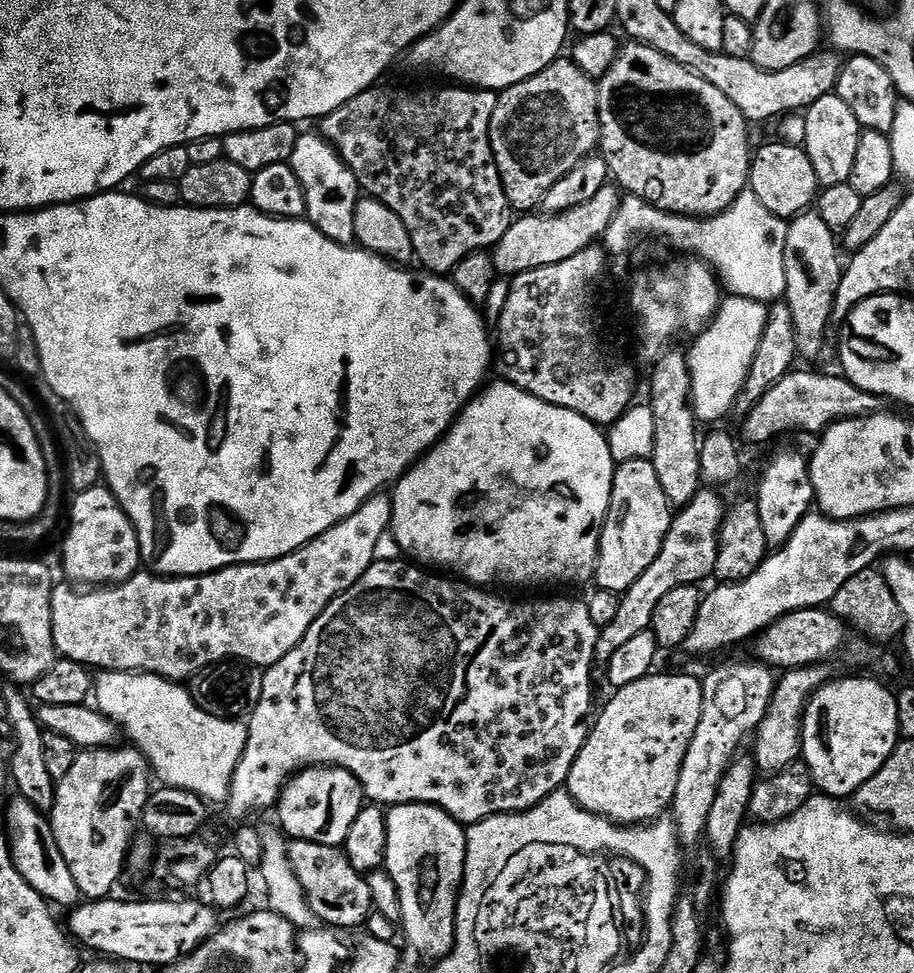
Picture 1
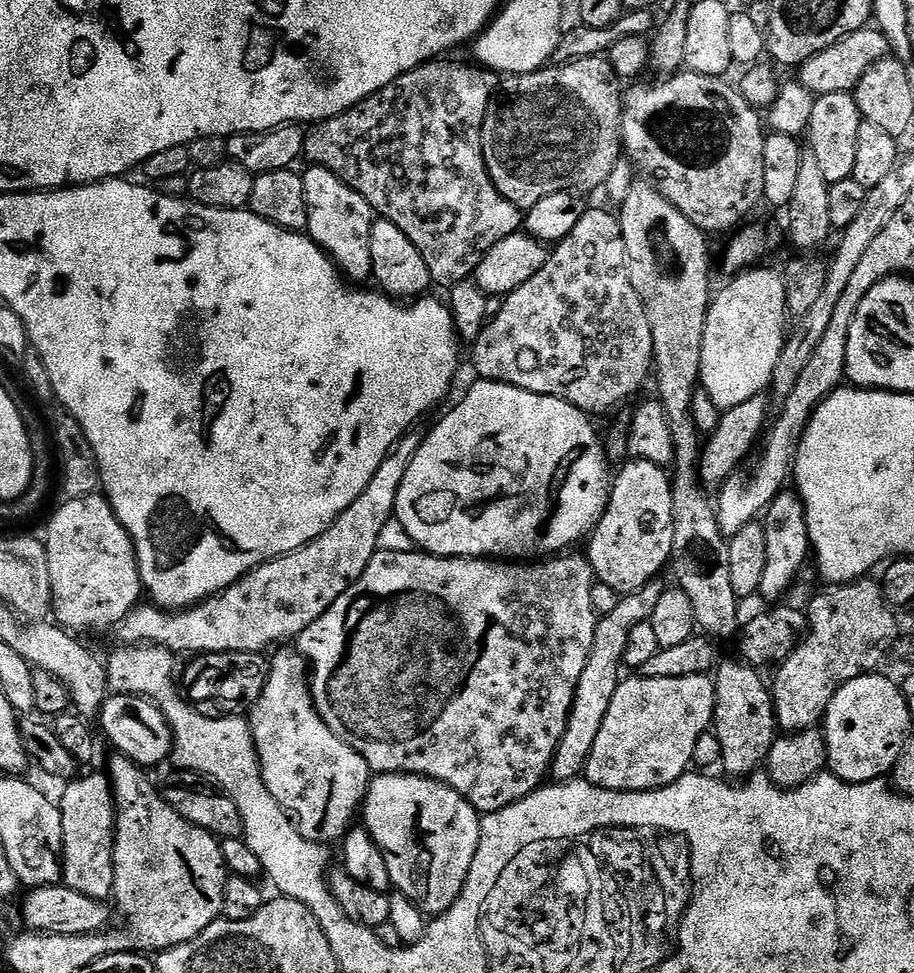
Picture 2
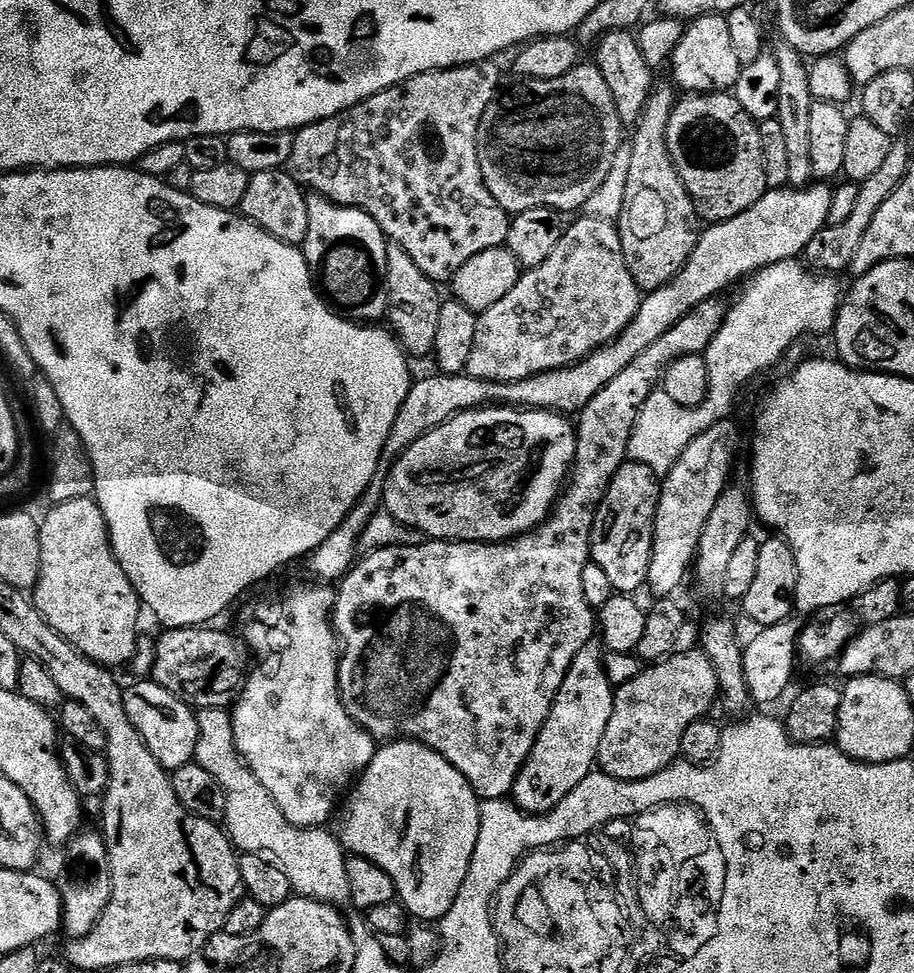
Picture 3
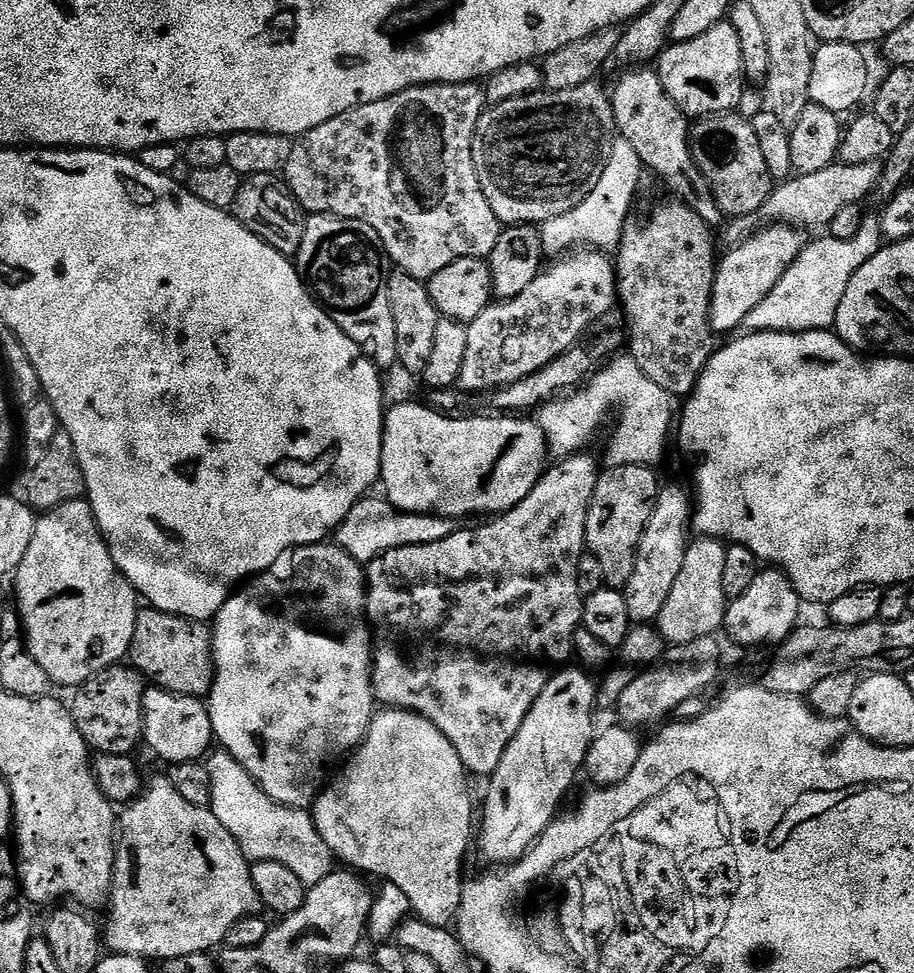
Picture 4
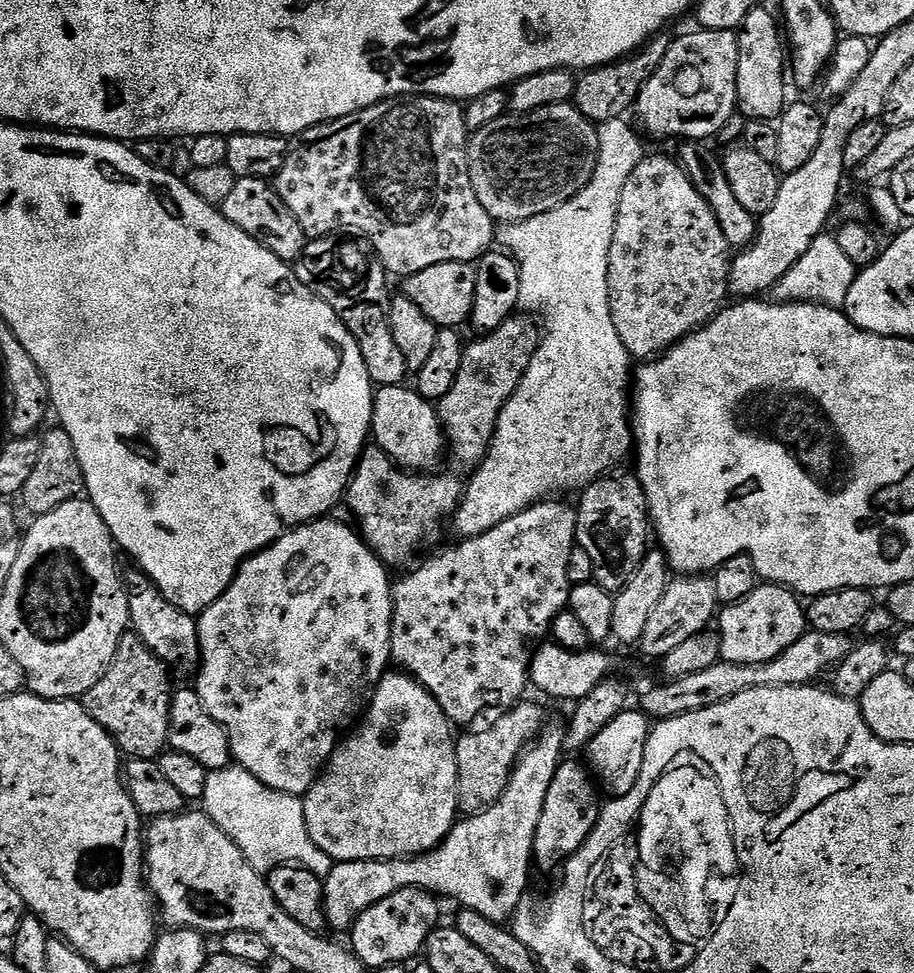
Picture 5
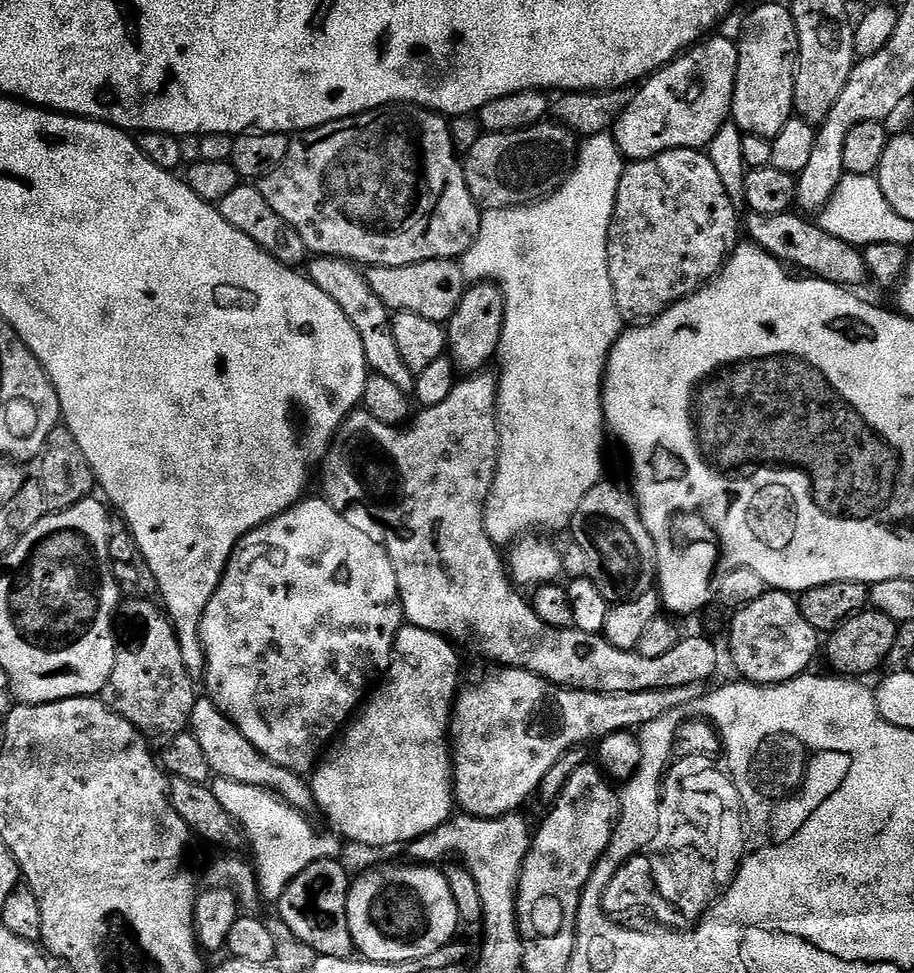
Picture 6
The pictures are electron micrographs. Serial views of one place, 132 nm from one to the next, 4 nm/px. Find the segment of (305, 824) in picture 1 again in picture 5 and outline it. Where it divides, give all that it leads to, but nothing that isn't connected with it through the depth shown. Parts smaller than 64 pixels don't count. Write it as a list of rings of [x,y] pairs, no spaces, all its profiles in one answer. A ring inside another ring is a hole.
[[[321,518],[310,524],[302,524],[279,536],[269,548],[248,557],[236,571],[236,577],[227,590],[205,612],[199,613],[200,670],[194,680],[194,691],[200,696],[204,709],[228,732],[228,742],[235,763],[244,768],[258,782],[291,796],[303,797],[320,777],[324,765],[334,754],[342,737],[363,717],[373,692],[381,678],[389,671],[392,660],[392,590],[393,581],[388,581],[389,569],[383,560],[364,543],[355,531],[333,518]]]

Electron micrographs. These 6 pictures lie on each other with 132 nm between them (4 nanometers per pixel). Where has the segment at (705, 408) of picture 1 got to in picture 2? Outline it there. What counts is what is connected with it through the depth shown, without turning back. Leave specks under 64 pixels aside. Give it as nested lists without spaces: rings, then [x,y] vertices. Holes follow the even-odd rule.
[[[765,266],[755,270],[745,270],[735,275],[720,293],[711,297],[706,318],[706,330],[702,342],[702,366],[700,378],[703,391],[710,394],[714,406],[721,410],[739,406],[746,398],[761,395],[771,385],[774,366],[784,349],[786,339],[786,304],[782,298],[772,300],[772,288],[783,289],[784,278],[779,271],[771,272]]]

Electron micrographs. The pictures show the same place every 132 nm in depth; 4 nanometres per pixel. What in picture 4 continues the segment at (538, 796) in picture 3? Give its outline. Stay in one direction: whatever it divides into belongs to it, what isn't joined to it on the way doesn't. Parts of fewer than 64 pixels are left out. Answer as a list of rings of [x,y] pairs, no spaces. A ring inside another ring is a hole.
[[[565,666],[550,678],[546,690],[538,694],[534,706],[530,706],[530,714],[526,714],[526,722],[514,734],[510,746],[506,746],[506,754],[502,754],[498,770],[494,770],[488,784],[488,797],[484,800],[484,821],[479,821],[478,844],[480,852],[492,866],[508,865],[521,860],[532,849],[532,845],[540,839],[540,835],[552,825],[561,811],[560,803],[568,796],[568,791],[581,778],[587,752],[597,735],[596,712],[598,705],[596,693],[597,681],[591,680],[583,667]]]

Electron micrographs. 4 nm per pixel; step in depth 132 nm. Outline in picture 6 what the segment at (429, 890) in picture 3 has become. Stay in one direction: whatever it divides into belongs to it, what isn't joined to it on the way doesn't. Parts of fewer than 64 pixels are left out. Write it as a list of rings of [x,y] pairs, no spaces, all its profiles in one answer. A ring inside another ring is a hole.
[[[411,626],[401,627],[392,651],[392,665],[388,667],[386,675],[367,697],[355,719],[343,729],[339,743],[317,763],[311,773],[313,805],[317,809],[320,807],[329,826],[342,839],[361,844],[364,848],[392,848],[395,844],[407,846],[410,841],[430,834],[445,824],[453,815],[454,769],[450,755],[450,717],[454,707],[452,687],[460,676],[460,664],[451,646],[437,632]]]

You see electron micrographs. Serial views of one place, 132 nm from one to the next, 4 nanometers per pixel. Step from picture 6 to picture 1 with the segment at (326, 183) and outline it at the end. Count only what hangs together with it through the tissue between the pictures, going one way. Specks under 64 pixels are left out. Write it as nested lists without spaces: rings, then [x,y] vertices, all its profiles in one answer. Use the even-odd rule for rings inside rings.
[[[373,86],[367,88],[362,94],[350,98],[338,110],[319,121],[318,131],[330,143],[336,147],[338,154],[350,166],[354,178],[358,178],[361,189],[371,199],[382,202],[402,218],[406,230],[410,230],[410,242],[414,242],[416,260],[419,261],[427,271],[433,274],[450,274],[466,258],[475,252],[483,252],[496,247],[496,244],[510,230],[514,219],[514,209],[508,203],[506,190],[502,186],[502,178],[498,174],[498,166],[494,162],[494,154],[490,146],[490,118],[494,118],[494,106],[496,105],[497,93],[490,88],[469,88],[467,86],[448,86],[452,88],[380,88]]]

